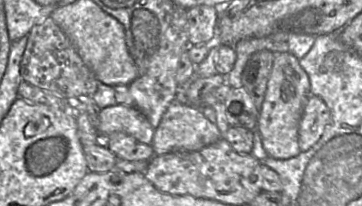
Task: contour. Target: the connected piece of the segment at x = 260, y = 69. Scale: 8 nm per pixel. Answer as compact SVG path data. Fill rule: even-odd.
M261 50L251 55L242 72L243 87L259 111L265 99L273 62L274 53Z

